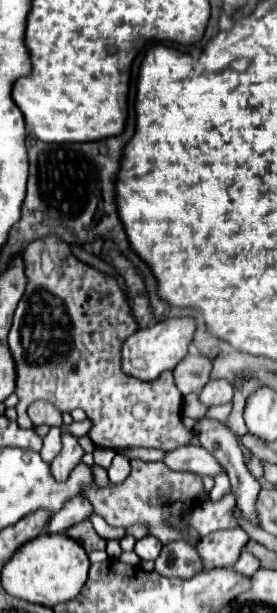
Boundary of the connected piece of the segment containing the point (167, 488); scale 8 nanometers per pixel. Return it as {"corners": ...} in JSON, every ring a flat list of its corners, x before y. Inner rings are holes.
{"corners":[[131,460,131,474,123,484,113,484,107,488,91,486,85,490,85,498,91,500,95,514,99,514,109,526,129,528,133,524,147,524,149,534,157,536,163,544,171,540,187,540,195,544,199,534,185,524,183,514,189,506,193,506,195,498,203,492,203,484,197,474,191,472,175,472,161,462,143,462],[179,528,185,528,187,534,181,534]]}

